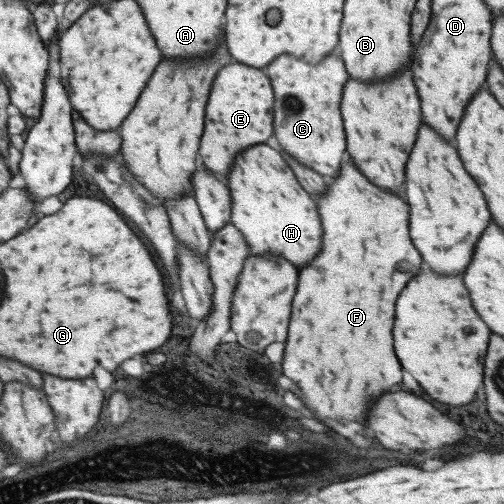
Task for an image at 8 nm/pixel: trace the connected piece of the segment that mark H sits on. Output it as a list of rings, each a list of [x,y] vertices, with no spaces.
[[[257,144],[253,148],[247,148],[243,156],[239,154],[233,158],[233,166],[225,178],[231,199],[229,220],[241,232],[249,248],[249,255],[273,254],[275,258],[285,258],[287,262],[291,262],[291,266],[299,269],[307,266],[307,262],[321,252],[320,218],[314,198],[301,188],[282,155],[265,144]]]

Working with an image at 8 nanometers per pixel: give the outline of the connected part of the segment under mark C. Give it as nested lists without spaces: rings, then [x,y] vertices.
[[[336,50],[315,64],[281,54],[271,60],[265,70],[273,90],[273,136],[281,150],[313,172],[335,178],[345,152],[339,104],[341,90],[347,82],[347,72]]]

